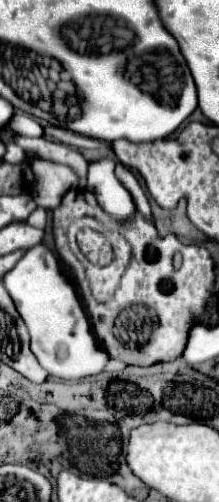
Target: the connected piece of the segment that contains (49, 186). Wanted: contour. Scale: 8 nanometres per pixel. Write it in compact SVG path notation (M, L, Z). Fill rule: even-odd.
M33 158L30 163L34 173L32 197L44 209L56 209L66 191L78 187L80 177L68 166Z

